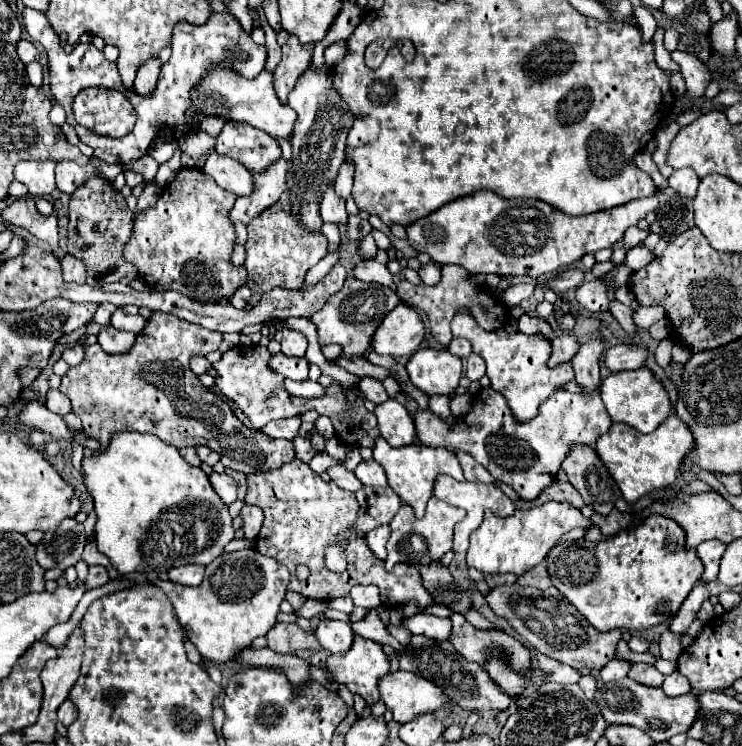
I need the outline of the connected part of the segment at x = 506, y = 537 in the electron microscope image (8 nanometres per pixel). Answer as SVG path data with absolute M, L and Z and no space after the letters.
M550 501L528 511L514 511L514 515L500 519L492 511L484 515L482 525L470 535L470 547L466 553L468 567L482 571L484 575L514 573L516 577L528 573L532 567L540 565L548 551L560 541L564 533L574 527L592 527L592 521L582 517L578 509L570 503Z

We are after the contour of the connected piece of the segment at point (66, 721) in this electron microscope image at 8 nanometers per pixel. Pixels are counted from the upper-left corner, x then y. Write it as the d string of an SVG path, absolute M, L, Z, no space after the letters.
M64 701L62 705L60 705L60 709L58 709L58 721L64 725L64 727L68 727L68 725L72 725L72 721L78 717L78 711L76 711L76 707L70 703L70 701Z

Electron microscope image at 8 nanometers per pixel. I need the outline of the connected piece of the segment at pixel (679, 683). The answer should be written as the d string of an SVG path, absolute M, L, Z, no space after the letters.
M674 671L674 673L670 673L670 675L664 677L662 691L664 691L666 695L670 695L670 697L684 695L684 693L690 691L690 681L688 681L684 675L680 675L678 671Z

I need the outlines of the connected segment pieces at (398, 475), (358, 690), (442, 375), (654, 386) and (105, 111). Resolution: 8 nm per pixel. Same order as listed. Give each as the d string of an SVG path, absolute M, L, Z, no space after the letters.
M378 437L374 445L374 459L384 467L388 475L388 485L396 491L396 495L402 497L404 503L408 503L414 509L418 519L424 517L426 501L432 497L434 481L440 473L448 473L456 481L466 481L456 455L444 447L426 447L422 443L414 443L406 447L392 447L382 437Z
M354 635L354 645L350 651L342 655L330 655L324 669L336 683L346 685L352 695L360 695L368 705L374 705L380 699L380 677L388 673L390 663L380 643Z
M422 349L410 357L406 369L410 381L426 395L452 395L462 375L462 361L446 349Z
M642 367L638 371L618 371L608 375L600 385L600 395L612 421L626 423L640 433L652 433L672 411L672 403L668 399L662 381L648 367Z
M90 87L76 95L74 117L80 125L110 137L122 137L132 131L136 113L124 95L110 89Z

